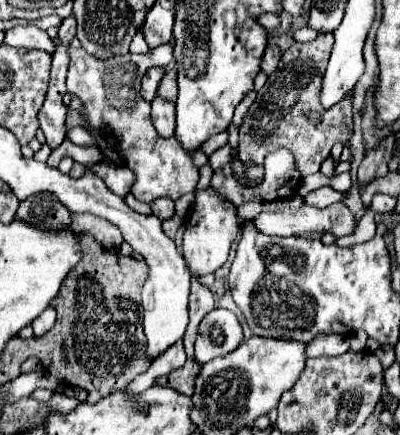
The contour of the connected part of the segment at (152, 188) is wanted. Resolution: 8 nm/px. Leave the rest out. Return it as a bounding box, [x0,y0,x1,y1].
[66,45,198,203]

